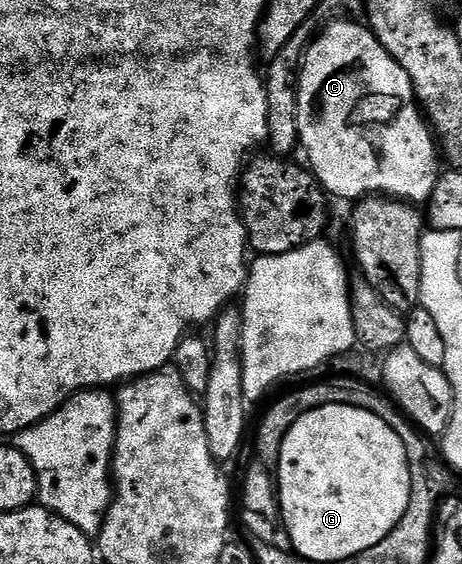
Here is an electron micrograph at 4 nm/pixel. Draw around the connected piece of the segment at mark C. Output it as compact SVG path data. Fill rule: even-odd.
M336 18L325 23L324 28L319 29L318 35L309 43L303 61L300 65L300 89L298 90L298 134L300 135L299 147L304 148L308 155L307 167L316 176L318 183L323 186L329 197L347 202L363 200L366 196L390 196L397 200L403 200L413 206L427 205L428 200L434 194L434 186L440 181L442 160L438 155L438 141L420 107L416 103L416 91L410 82L410 74L398 66L398 62L378 42L378 38L372 29L363 23L355 24L352 18Z

